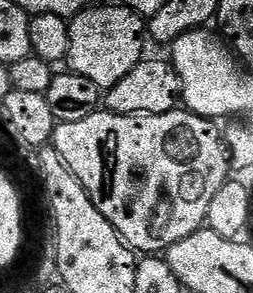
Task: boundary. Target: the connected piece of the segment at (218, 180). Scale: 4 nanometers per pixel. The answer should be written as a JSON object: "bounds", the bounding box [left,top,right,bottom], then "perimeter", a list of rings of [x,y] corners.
{"bounds":[52,109,232,253],"perimeter":[[[99,109],[84,121],[60,123],[54,128],[52,146],[66,167],[84,185],[92,205],[116,229],[116,233],[135,253],[164,253],[176,241],[192,237],[192,233],[207,226],[208,208],[212,197],[231,178],[232,159],[224,135],[211,120],[185,109],[175,109],[159,115],[114,115]]]}

